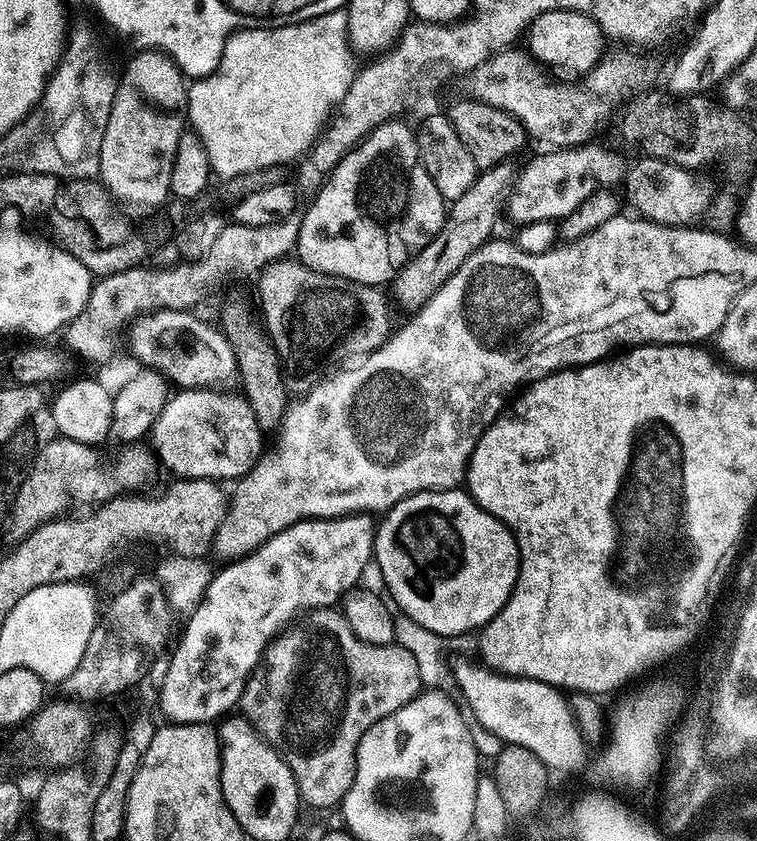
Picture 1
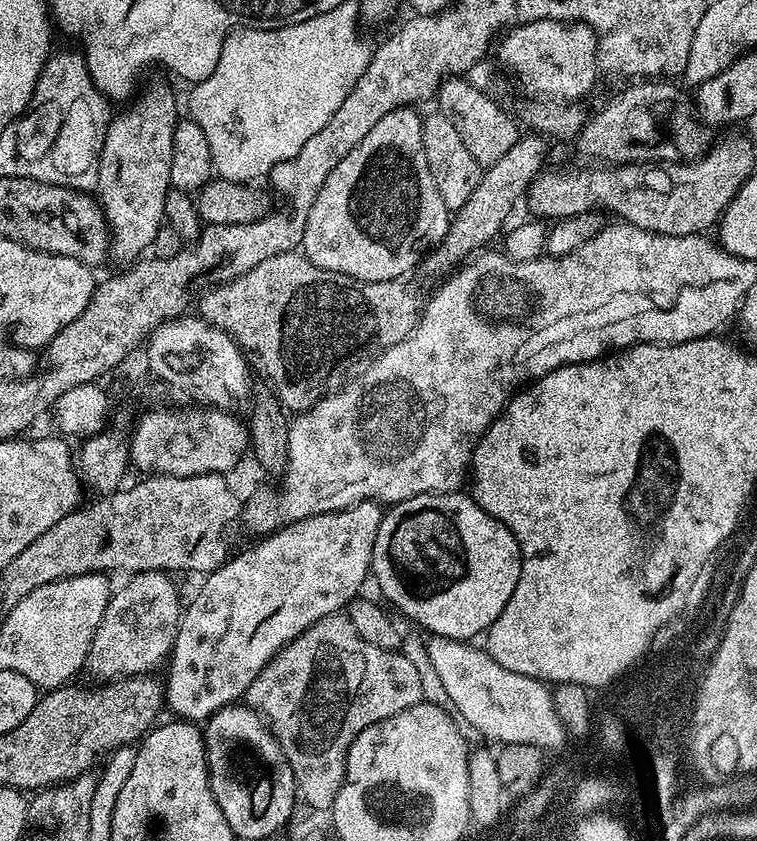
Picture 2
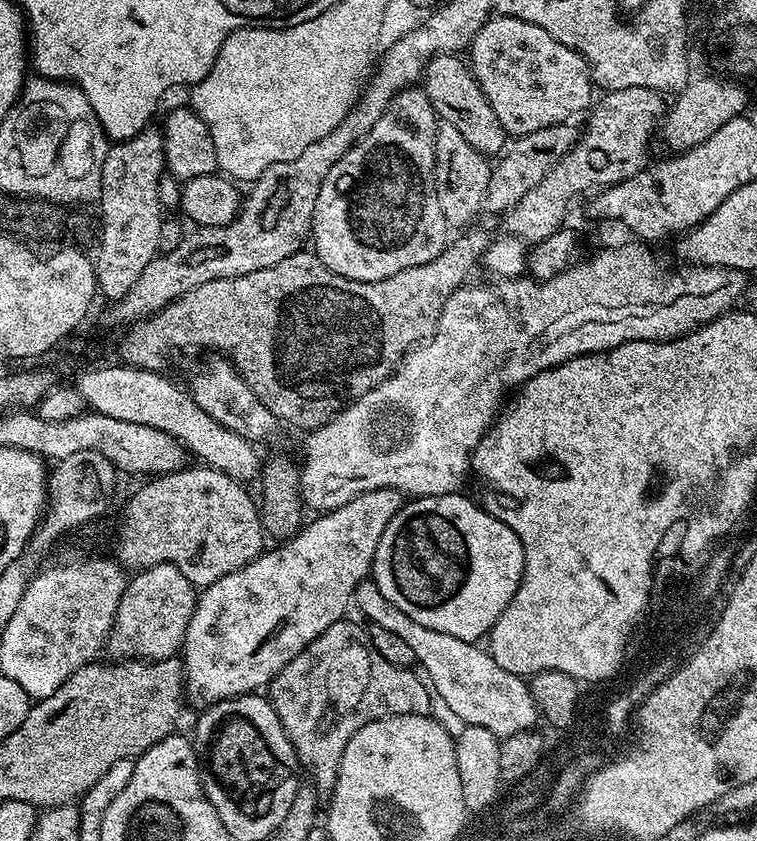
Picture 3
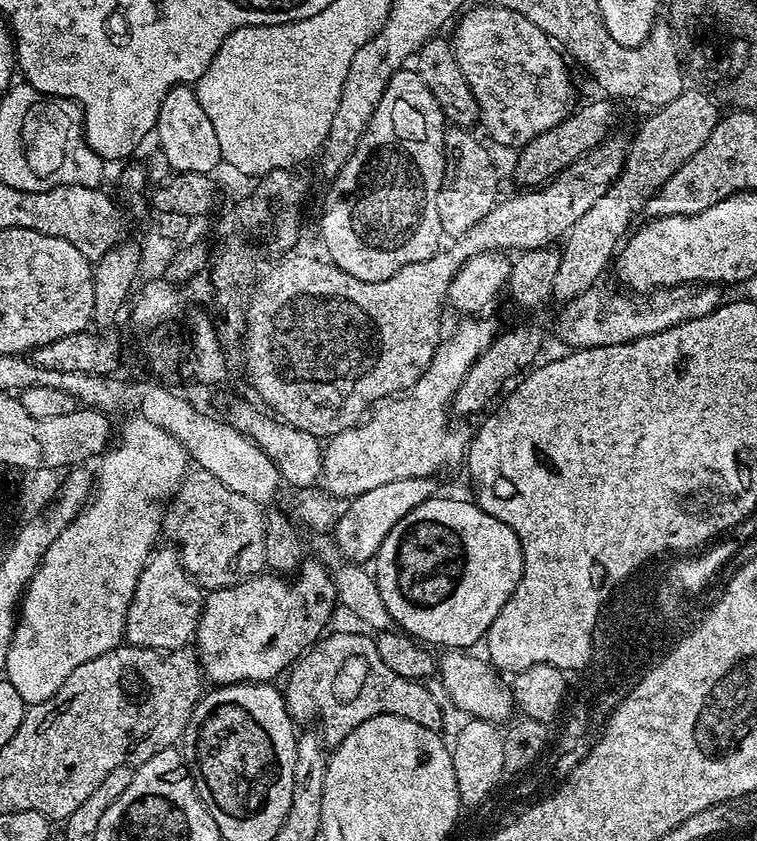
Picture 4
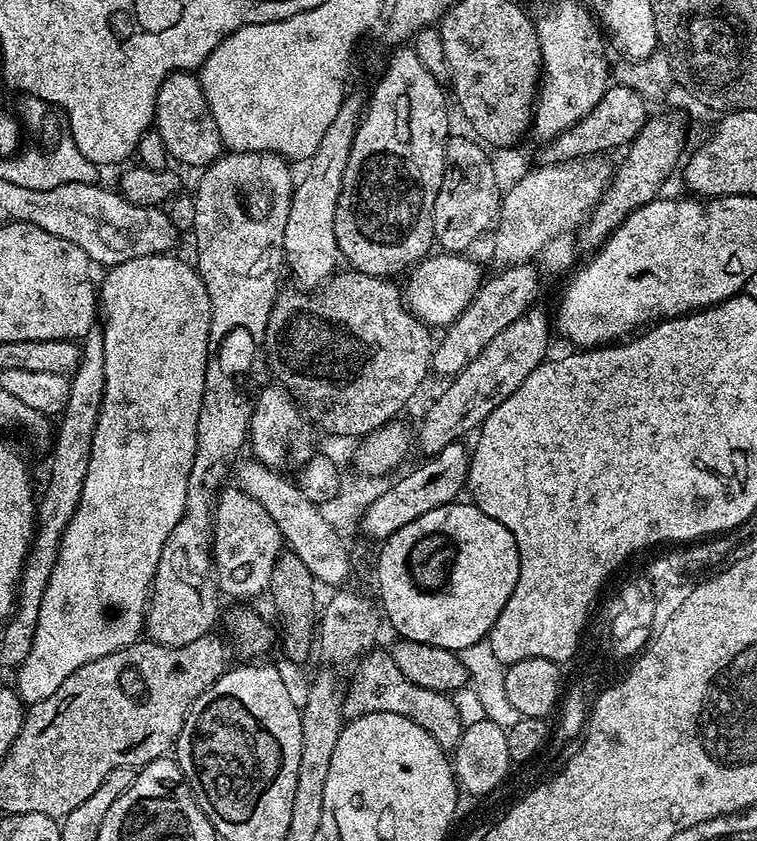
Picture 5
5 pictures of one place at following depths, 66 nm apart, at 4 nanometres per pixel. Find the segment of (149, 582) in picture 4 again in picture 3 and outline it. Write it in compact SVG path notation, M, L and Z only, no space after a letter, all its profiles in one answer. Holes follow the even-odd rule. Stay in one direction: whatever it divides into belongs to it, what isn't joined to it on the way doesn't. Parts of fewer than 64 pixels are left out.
M159 564L137 571L127 581L108 632L106 652L117 660L170 660L183 649L186 626L196 609L197 589L173 564Z

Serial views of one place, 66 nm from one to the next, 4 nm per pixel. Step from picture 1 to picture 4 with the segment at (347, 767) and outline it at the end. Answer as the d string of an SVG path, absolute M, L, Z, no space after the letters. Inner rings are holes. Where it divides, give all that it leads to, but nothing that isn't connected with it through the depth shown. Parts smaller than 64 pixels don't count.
M360 632L325 635L296 661L288 678L288 685L282 688L288 713L293 721L301 722L310 719L313 712L320 719L318 731L328 746L343 742L371 716L406 716L409 720L434 729L439 729L444 720L444 712L435 694L427 688L429 685L419 680L402 678L402 674L394 674L394 670L382 662L382 654L378 654L375 639L371 635L363 636Z

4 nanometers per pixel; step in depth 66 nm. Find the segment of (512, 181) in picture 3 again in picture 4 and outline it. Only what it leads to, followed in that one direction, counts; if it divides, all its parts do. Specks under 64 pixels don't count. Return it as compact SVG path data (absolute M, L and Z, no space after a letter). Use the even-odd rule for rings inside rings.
M600 98L593 104L584 104L575 109L558 126L538 134L529 144L519 149L520 161L516 164L516 180L525 189L532 190L543 186L555 178L562 170L566 170L575 160L594 150L599 144L609 139L612 127L616 124L616 108L611 99Z

